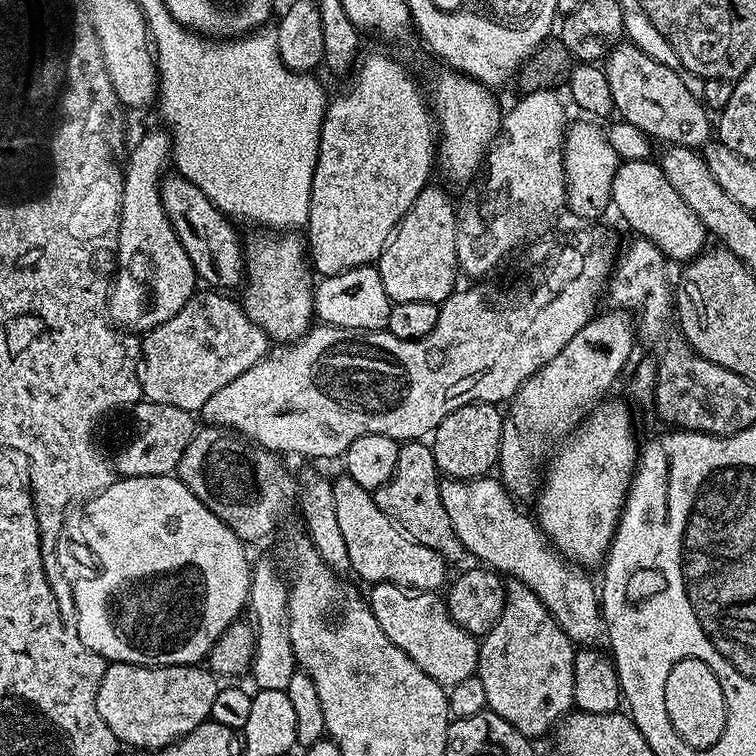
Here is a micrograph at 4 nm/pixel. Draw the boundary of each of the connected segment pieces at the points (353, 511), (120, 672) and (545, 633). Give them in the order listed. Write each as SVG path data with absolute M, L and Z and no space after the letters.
M347 474L335 477L332 489L338 527L342 530L342 539L346 541L346 554L350 554L355 575L368 580L369 585L397 584L400 588L418 592L436 592L445 587L449 579L446 561L434 550L416 544L404 535L393 520L378 510L376 497L369 489L358 486L358 482Z
M112 662L102 674L96 705L98 714L102 714L102 722L110 726L121 745L151 750L165 748L209 719L217 691L217 677L204 666L149 666Z
M512 578L507 581L504 593L506 602L502 610L502 618L498 618L494 630L490 630L480 640L480 657L476 675L479 676L482 687L486 690L488 708L494 714L506 718L506 722L510 722L510 726L517 728L524 736L537 738L536 736L542 735L543 732L548 730L550 732L557 721L573 711L574 658L577 649L530 586Z

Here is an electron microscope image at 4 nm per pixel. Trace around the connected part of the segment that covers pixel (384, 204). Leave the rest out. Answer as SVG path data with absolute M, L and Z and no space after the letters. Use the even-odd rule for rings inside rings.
M365 51L347 81L348 89L334 95L324 112L318 142L318 162L310 190L306 251L317 277L342 274L363 264L375 265L400 220L414 206L414 198L429 187L438 156L438 125L429 101L420 93L412 72L388 52Z

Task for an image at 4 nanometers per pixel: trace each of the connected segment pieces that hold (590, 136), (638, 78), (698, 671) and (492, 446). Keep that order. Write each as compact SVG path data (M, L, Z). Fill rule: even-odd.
M580 118L577 124L569 123L564 133L564 173L568 183L567 211L581 216L581 221L596 222L604 211L609 211L612 202L612 183L616 168L622 163L610 146L605 129L588 118Z
M631 42L617 43L609 51L602 67L610 82L613 109L620 112L619 119L630 126L638 126L649 138L661 136L665 145L681 144L684 148L699 149L709 143L710 120L709 109L690 90L686 90L686 82L682 82L680 72L670 70L662 62L654 62L650 54L646 54Z
M686 658L672 667L666 678L666 714L686 746L709 748L722 738L728 725L726 698L714 670L704 660Z
M463 404L458 406L431 433L430 443L436 468L449 480L479 480L497 467L500 443L504 437L505 413L495 404Z

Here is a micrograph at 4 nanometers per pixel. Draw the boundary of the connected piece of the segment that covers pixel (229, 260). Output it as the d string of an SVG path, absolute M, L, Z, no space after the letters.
M165 175L160 181L160 197L166 218L170 218L170 226L174 234L178 234L178 242L182 242L182 250L190 254L190 262L197 277L216 290L239 289L245 283L246 273L242 236L240 240L236 233L237 225L220 212L218 206L214 206L214 202L210 202L210 198L206 198L206 194L198 190L198 186L194 186L194 182L182 175Z

